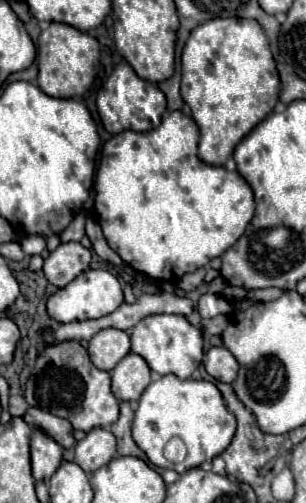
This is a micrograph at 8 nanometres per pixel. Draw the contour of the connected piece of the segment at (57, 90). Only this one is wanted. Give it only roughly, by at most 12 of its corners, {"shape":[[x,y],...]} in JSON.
{"shape":[[66,23],[38,37],[38,87],[82,97],[100,45]]}

